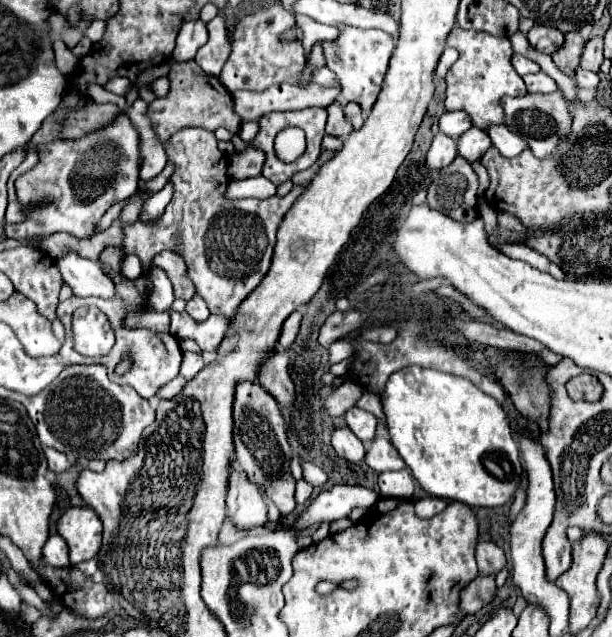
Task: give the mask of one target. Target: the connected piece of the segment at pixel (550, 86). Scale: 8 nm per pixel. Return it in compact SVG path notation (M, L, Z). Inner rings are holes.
M537 72L537 74L525 74L523 76L525 80L525 86L527 86L527 92L555 92L557 90L557 84L553 78L549 78L545 72Z

